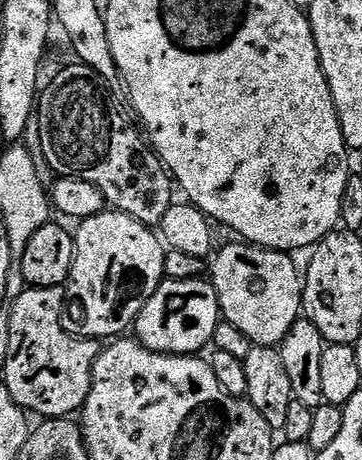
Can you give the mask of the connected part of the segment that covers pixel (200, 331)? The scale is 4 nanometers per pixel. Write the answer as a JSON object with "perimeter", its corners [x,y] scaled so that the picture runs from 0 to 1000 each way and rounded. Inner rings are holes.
{"perimeter":[[[572,604],[481,611],[456,607],[442,624],[403,654],[392,680],[381,680],[370,704],[373,735],[403,759],[450,772],[539,772],[588,743],[597,711],[613,700],[602,637]]]}

